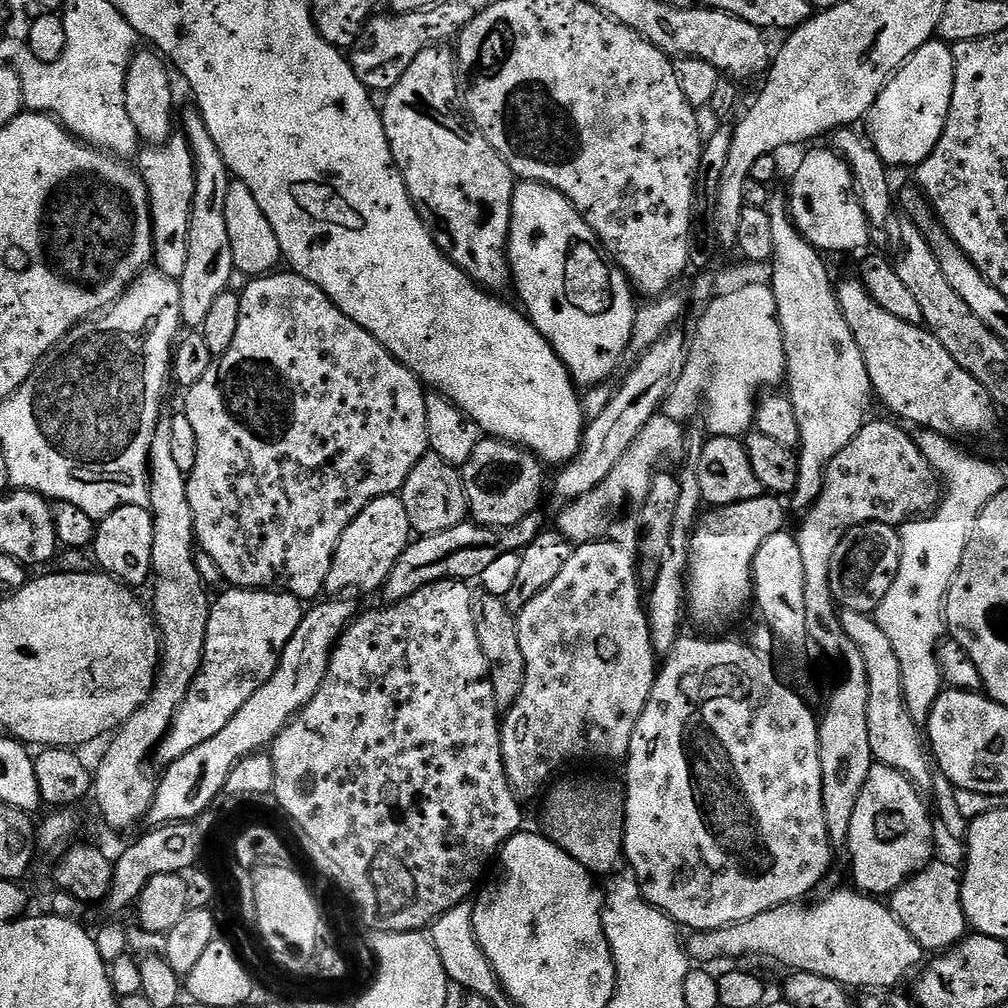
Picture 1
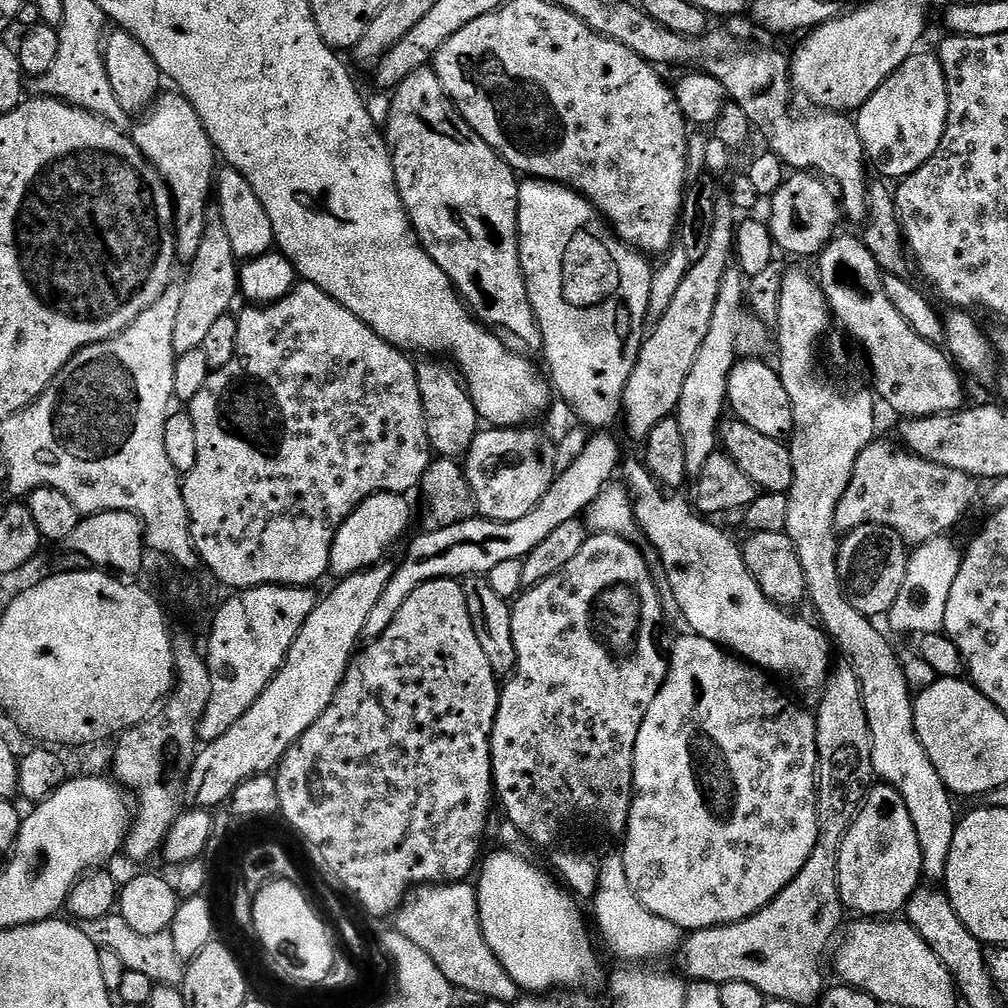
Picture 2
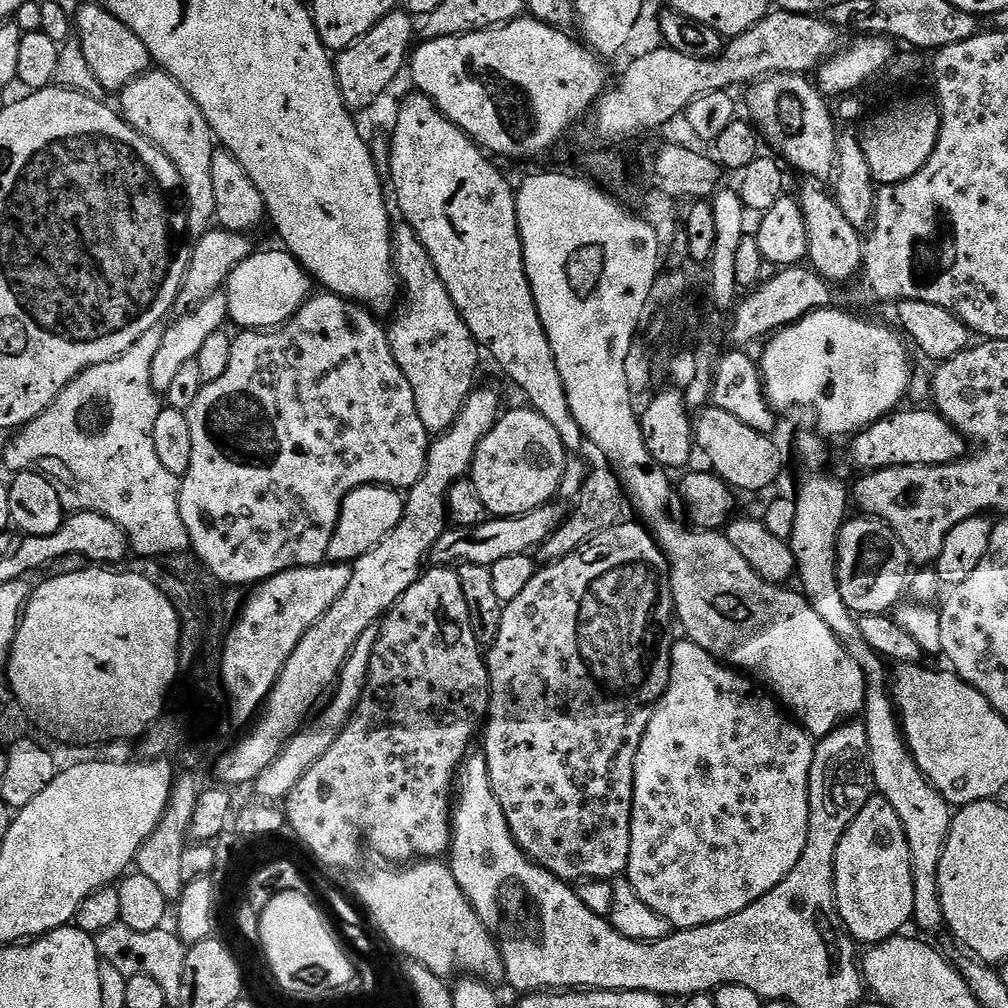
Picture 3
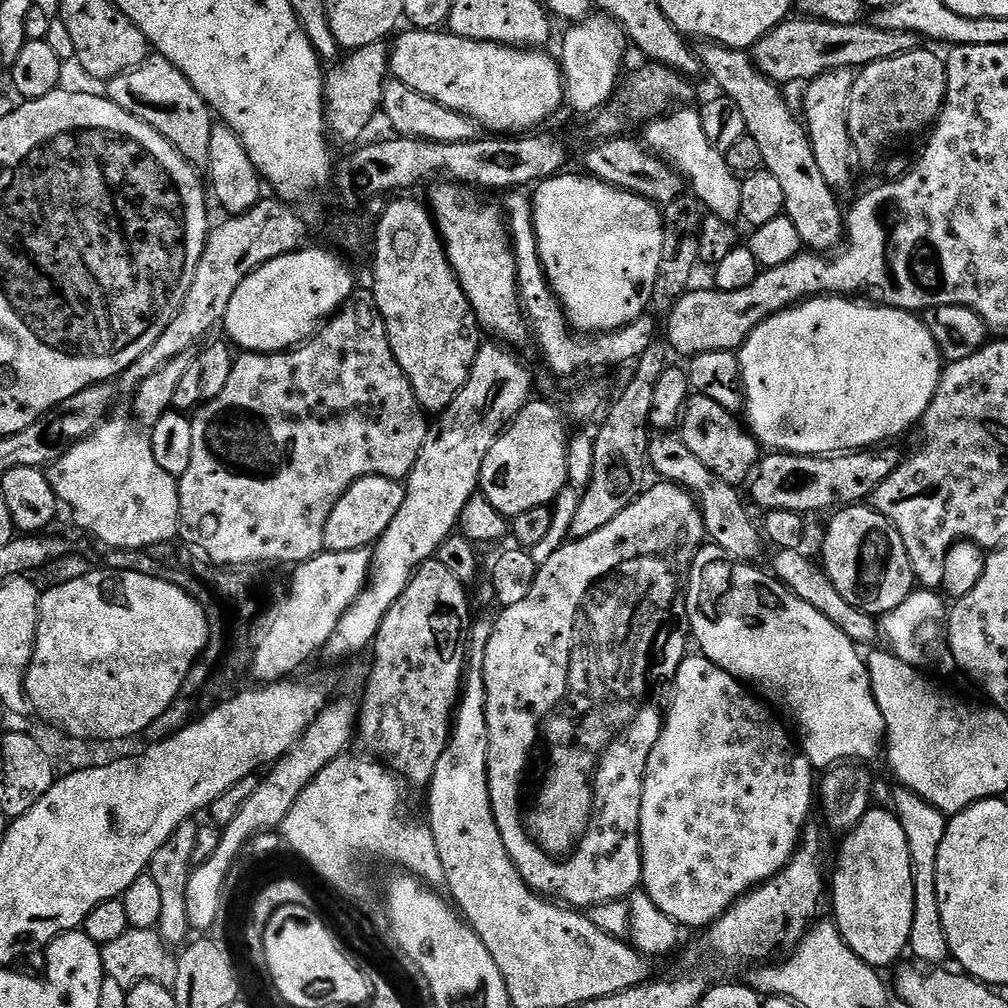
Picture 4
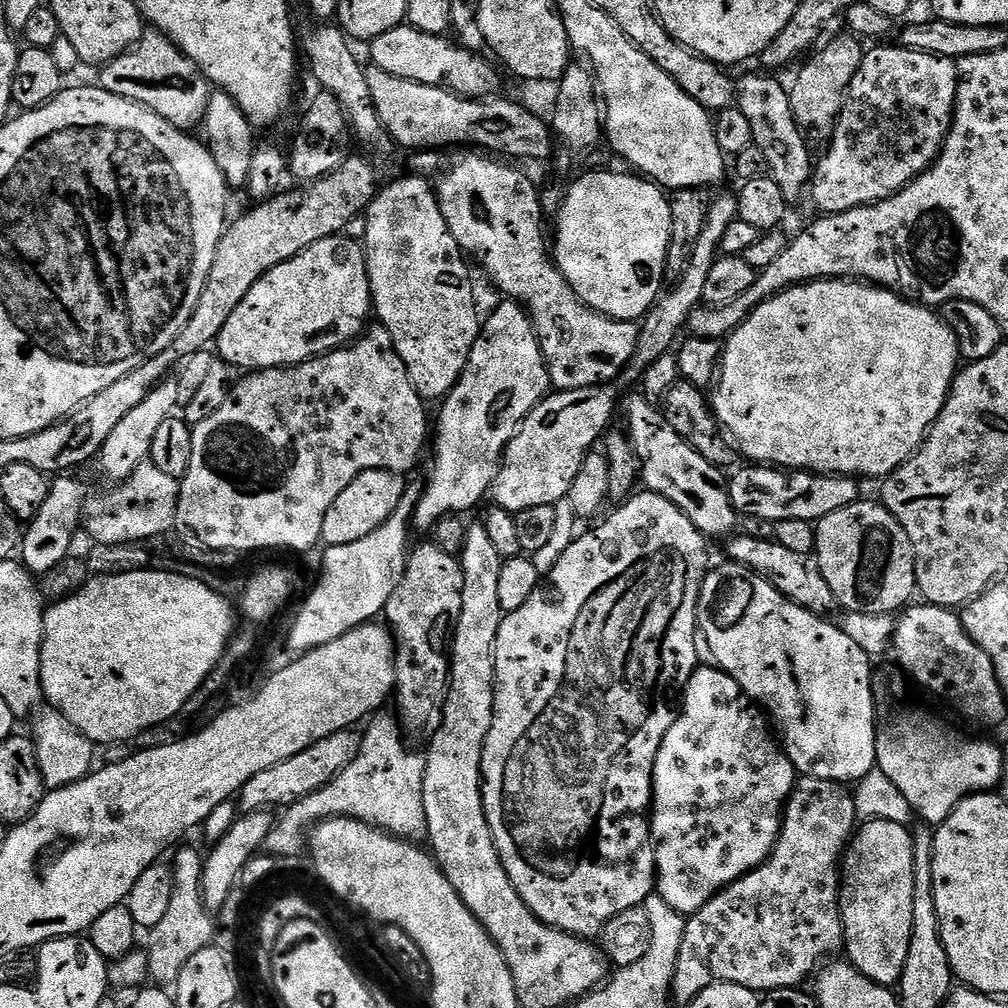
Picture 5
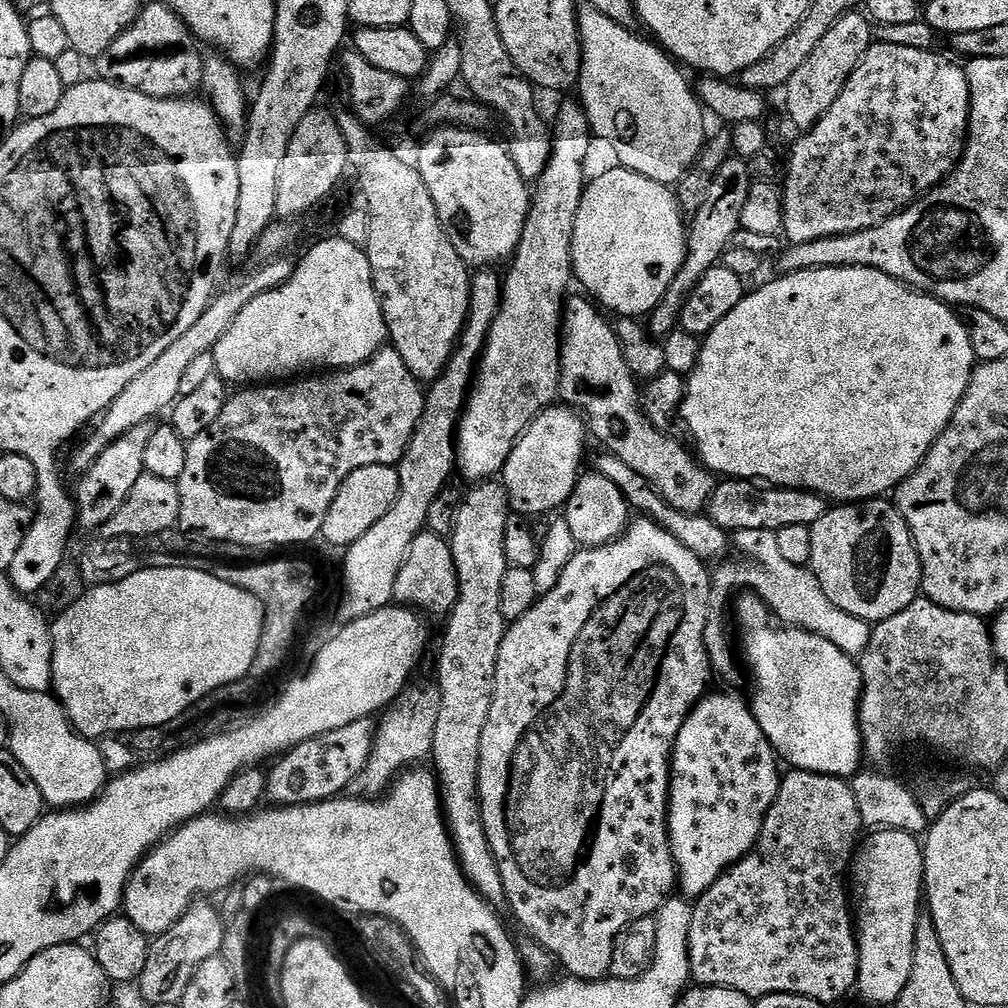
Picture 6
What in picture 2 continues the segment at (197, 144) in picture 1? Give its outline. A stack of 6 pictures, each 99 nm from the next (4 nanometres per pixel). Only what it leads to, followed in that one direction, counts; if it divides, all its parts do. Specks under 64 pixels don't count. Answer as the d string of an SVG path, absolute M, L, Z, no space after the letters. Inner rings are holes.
M219 211L208 214L208 225L202 234L198 254L194 254L192 263L187 265L188 277L182 281L182 302L178 302L178 318L174 318L174 350L177 354L203 348L206 334L218 318L229 315L232 299L237 299L240 291L240 268L226 235L226 226L222 226Z

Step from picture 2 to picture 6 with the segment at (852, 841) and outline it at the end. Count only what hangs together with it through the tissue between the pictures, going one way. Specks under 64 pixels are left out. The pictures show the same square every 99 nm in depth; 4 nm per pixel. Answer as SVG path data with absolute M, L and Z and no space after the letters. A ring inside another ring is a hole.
M881 828L869 836L857 847L850 869L856 945L860 947L858 996L860 992L868 1004L892 1006L906 990L914 966L914 934L925 895L924 850L917 837L902 830Z

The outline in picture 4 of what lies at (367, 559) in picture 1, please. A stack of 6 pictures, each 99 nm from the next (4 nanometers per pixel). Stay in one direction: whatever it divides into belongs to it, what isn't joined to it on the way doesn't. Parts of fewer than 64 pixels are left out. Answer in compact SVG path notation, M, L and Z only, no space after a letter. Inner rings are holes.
M367 476L354 482L354 486L350 486L350 490L346 490L346 494L336 501L334 510L330 510L330 518L326 518L324 551L345 552L375 545L400 509L404 489L403 483L385 476Z

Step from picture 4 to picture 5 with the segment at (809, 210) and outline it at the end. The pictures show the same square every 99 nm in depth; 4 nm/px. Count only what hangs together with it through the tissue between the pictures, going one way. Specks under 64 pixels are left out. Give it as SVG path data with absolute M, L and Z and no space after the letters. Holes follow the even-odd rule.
M760 75L764 76L744 76L735 81L735 107L740 108L750 121L753 145L762 150L762 155L766 157L771 178L778 182L778 190L782 190L789 202L796 202L803 192L805 195L806 189L811 185L814 156L808 153L809 141L794 118L794 110L788 97L789 89L785 85L783 88L778 81L771 80L768 77L771 75Z

